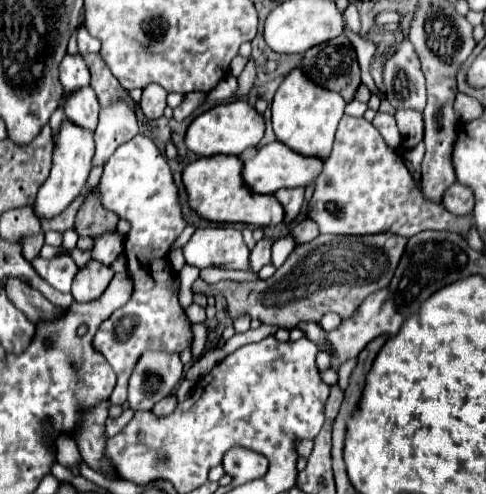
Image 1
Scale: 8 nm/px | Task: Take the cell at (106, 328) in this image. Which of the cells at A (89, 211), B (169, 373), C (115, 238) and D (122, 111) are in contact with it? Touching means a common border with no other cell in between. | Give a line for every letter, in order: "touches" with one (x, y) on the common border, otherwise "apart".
A: touches (104, 205)
B: touches (136, 362)
C: touches (123, 244)
D: touches (121, 144)

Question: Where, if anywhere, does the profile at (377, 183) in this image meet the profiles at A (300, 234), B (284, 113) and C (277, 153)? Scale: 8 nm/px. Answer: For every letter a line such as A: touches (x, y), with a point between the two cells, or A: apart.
A: touches (316, 222)
B: touches (334, 138)
C: touches (319, 174)

